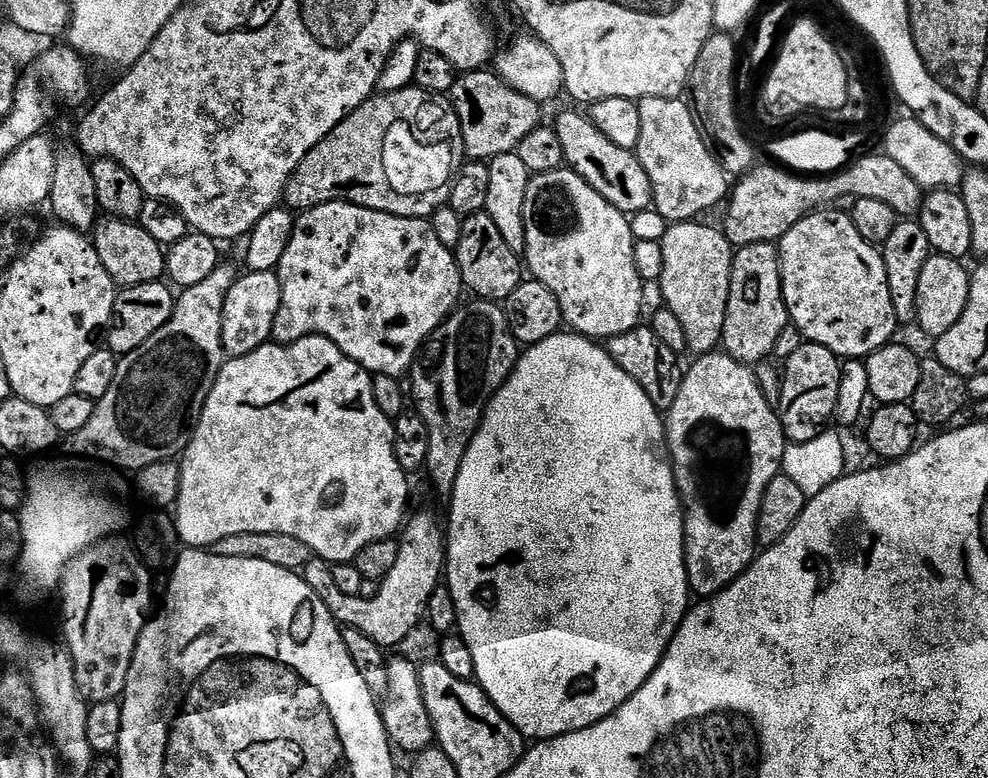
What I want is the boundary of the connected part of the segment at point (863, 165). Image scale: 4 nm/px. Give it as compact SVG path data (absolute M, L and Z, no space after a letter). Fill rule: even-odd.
M866 154L837 174L825 178L808 178L808 192L812 192L812 196L820 192L820 200L804 208L805 218L817 211L837 207L842 204L840 202L850 198L849 200L874 199L884 202L892 207L899 217L906 216L908 218L905 219L912 220L919 215L924 197L922 188L914 179L885 154L879 154L879 156Z

